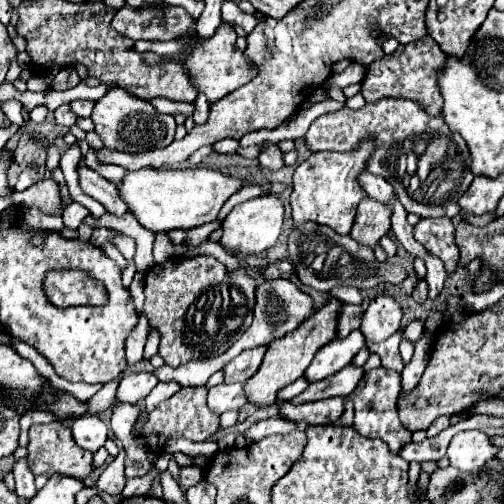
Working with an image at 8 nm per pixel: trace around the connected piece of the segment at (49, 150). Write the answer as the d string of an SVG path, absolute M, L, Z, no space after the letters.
M44 144L44 150L46 150L46 174L50 174L52 168L58 168L60 152L54 144Z

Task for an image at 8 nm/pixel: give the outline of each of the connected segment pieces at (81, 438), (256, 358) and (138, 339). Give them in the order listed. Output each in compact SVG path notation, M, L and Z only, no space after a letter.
M82 416L72 424L72 436L76 444L88 452L96 452L106 442L108 428L98 416Z
M252 348L252 350L244 350L240 356L236 356L232 362L228 362L224 366L224 382L232 384L232 382L246 382L248 378L252 378L264 358L266 348Z
M140 314L138 324L132 331L132 334L130 334L130 338L127 338L125 343L126 358L128 358L128 364L130 364L130 366L142 360L147 333L148 320L143 314Z

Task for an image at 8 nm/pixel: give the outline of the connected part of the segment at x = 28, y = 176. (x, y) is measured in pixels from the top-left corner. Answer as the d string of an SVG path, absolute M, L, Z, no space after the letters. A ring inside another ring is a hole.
M30 166L22 171L14 187L15 191L24 191L33 184L35 179L38 177L38 173L35 169L35 166Z

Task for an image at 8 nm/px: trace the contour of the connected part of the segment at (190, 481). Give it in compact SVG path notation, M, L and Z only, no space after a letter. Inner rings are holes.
M198 466L182 468L182 470L180 470L180 484L182 484L184 488L190 488L190 486L198 484L198 482L202 480L202 476L204 476L204 470L198 468Z

